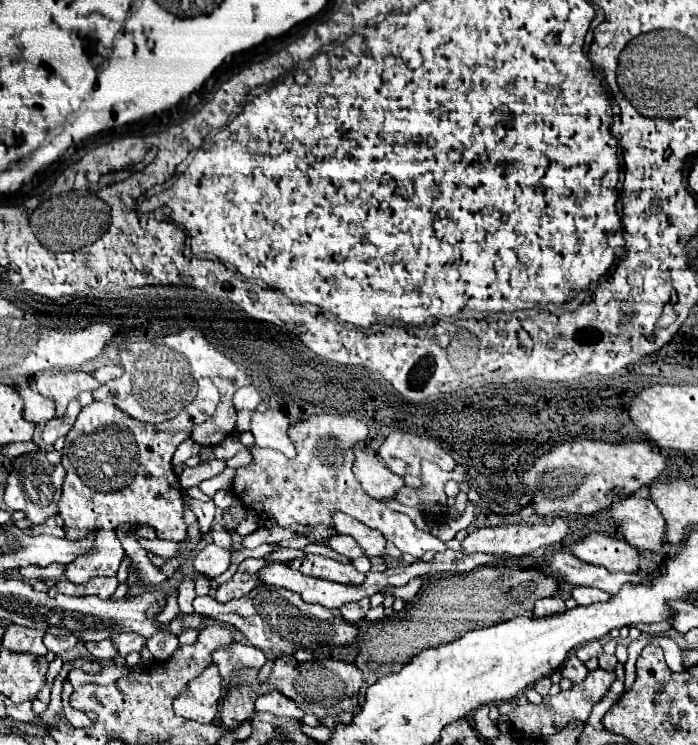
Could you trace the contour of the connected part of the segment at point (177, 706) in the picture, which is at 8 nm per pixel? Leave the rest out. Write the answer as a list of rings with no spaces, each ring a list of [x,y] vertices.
[[[210,665],[188,683],[186,691],[182,691],[174,699],[174,713],[190,721],[212,723],[218,715],[220,697],[222,697],[222,677],[218,675],[218,667]]]

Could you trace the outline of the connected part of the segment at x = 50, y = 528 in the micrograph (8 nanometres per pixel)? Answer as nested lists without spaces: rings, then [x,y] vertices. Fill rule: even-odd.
[[[52,515],[52,519],[46,519],[46,523],[44,525],[40,525],[40,527],[30,527],[30,523],[28,521],[17,521],[15,525],[20,529],[26,529],[28,533],[46,533],[46,535],[54,535],[54,537],[64,537],[64,531],[62,531],[62,519],[60,519],[60,515]]]

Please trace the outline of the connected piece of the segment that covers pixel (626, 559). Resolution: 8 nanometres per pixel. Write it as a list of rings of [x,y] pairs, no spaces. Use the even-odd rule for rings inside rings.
[[[592,533],[578,543],[566,545],[566,549],[586,563],[606,567],[610,573],[614,573],[614,571],[636,573],[638,565],[640,565],[638,549],[634,549],[626,541],[618,541],[618,539],[606,537],[602,533]]]

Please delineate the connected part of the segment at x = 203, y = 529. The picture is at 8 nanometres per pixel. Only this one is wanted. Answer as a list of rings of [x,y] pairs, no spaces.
[[[212,501],[210,503],[190,503],[188,507],[198,517],[200,533],[202,533],[202,537],[206,537],[210,533],[210,529],[212,529],[212,521],[214,521],[214,509],[216,509],[214,503]]]

